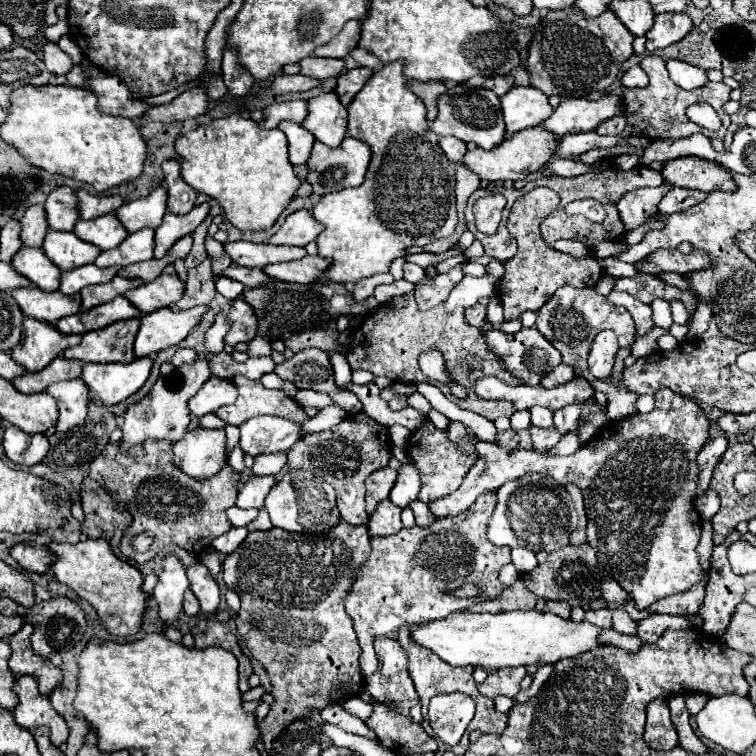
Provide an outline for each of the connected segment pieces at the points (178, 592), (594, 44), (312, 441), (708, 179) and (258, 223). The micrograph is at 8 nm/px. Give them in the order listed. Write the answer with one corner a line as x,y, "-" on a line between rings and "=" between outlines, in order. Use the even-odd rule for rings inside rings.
176,557
164,559
164,571
158,577
158,585
154,587
154,597
160,605
160,617
166,623
174,623
180,619
184,593
190,587
186,579
184,565
=
576,7
550,11
536,27
528,49
528,73
532,77
532,87
544,91
546,95
560,97
600,93
614,83
622,63
634,53
632,41
634,37
610,9
606,9
600,17
590,19
=
360,413
344,423
336,425
328,431
318,431
304,435
290,451
288,451
288,471
294,469
310,469
316,477
328,481
338,495
338,511
342,519
350,525
366,525
368,513
364,503
364,481
378,469
386,467
390,461
390,437
388,429
368,415
=
678,157
664,161
660,173
664,181
674,187
698,189
706,193
734,189
730,173
724,171
724,167
700,157
=
239,113
202,123
197,129
180,135
174,147
176,153
182,157
182,179
192,189
218,199
218,203
226,211
226,219
242,231
272,227
278,215
290,203
294,191
300,187
300,179
296,177
288,161
288,143
284,133
280,129
264,131
258,127
256,121
240,117

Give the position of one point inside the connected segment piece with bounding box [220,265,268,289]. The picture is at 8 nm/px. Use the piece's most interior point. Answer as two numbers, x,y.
250,277

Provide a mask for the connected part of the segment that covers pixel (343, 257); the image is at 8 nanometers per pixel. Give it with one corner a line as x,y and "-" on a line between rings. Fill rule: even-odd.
404,61
386,63
352,99
348,105
348,135
368,143
372,149
366,179
358,187
324,195
312,209
314,219
324,225
324,231
316,237
318,255
332,259
332,265
322,277
334,283
356,283
364,277
386,273
394,259
406,255
408,247
448,237
454,233
458,223
454,165
444,157
444,151
438,147
438,135
434,135
426,123
426,105
406,85

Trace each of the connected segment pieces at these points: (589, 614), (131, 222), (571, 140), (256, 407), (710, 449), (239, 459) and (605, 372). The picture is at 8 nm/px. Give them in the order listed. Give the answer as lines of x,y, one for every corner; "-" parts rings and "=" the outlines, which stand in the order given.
608,609
587,611
585,612
585,620
598,625
598,627
608,627
610,625
610,611
=
158,187
148,197
128,201
120,209
116,209
116,217
130,231
140,231
144,227
156,229
162,223
166,213
166,189
=
596,131
566,135
566,137
560,137
554,155
556,155
556,157
564,157
564,159
566,159
566,157
580,157
582,153
586,153
586,151
590,151
590,149
596,149
596,147
614,147
614,145
618,145
618,143
624,141
624,139
626,139
626,137
620,137
620,135
602,137
602,135
598,135
=
242,375
232,377
232,383
238,389
238,399
232,405
220,407
216,411
224,423
242,425
256,415
276,415
296,423
306,421
304,409
282,391
270,391
260,381
252,381
=
718,433
716,437
708,439
708,443
698,453
698,467
700,467
700,481
698,481
698,491
696,491
698,495
704,493
704,489
708,489
710,479
712,479
712,471
726,449
728,449
728,439
724,433
=
238,445
230,451
230,455
228,455
228,465
234,467
238,473
244,471
244,453
242,453
242,449
238,449
=
602,331
594,343
592,343
592,349
588,353
588,369
594,377
602,377
606,379
612,371
612,355
608,355
608,349
606,345
602,347
600,341
608,341
608,331

